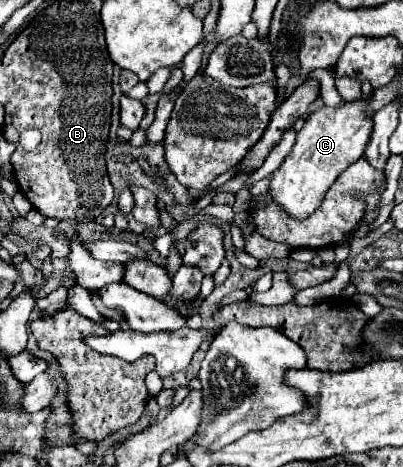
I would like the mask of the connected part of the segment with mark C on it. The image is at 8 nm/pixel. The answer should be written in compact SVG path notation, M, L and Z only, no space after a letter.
M361 96L353 102L343 102L337 108L321 106L311 112L305 120L305 126L297 132L297 142L291 154L285 158L279 170L273 172L271 178L271 198L293 218L307 218L323 200L323 194L337 180L337 176L363 158L363 150L371 140L373 118L369 112L371 96Z

